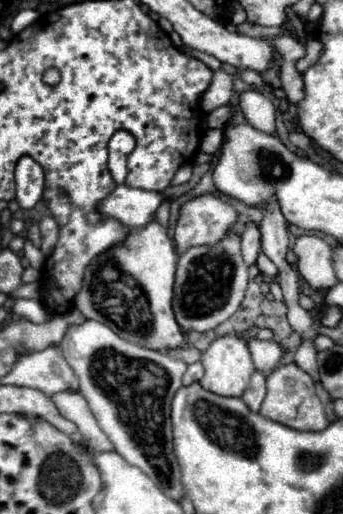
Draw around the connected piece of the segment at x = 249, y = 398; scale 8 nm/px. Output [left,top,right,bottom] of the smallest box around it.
[241,372,265,412]

